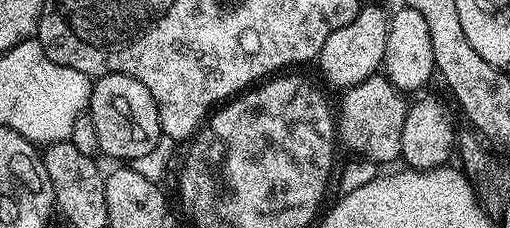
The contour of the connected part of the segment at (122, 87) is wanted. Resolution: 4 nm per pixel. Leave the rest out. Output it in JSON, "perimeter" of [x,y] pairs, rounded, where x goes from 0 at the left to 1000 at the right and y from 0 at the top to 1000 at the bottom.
{"perimeter":[[[196,329],[182,351],[176,386],[176,461],[173,496],[180,513],[180,548],[188,548],[188,618],[192,623],[194,667],[204,684],[218,680],[231,706],[257,706],[267,693],[282,689],[296,671],[308,623],[320,601],[314,513],[306,478],[306,443],[298,443],[298,408],[267,355],[267,338],[249,329]]]}

